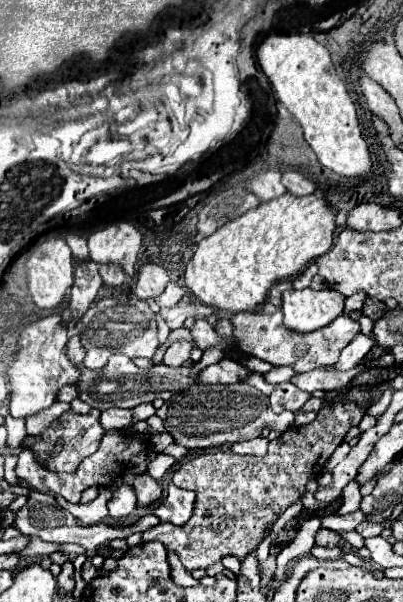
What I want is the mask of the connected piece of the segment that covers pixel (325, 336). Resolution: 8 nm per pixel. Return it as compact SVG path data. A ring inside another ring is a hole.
M277 311L273 315L263 313L235 313L229 317L233 325L233 339L235 347L247 355L253 355L261 361L271 363L273 367L287 365L297 373L305 373L317 367L333 367L339 359L341 349L351 343L359 329L359 323L353 321L347 315L339 315L335 321L331 321L327 327L321 327L311 333L295 333L283 325L283 313Z

